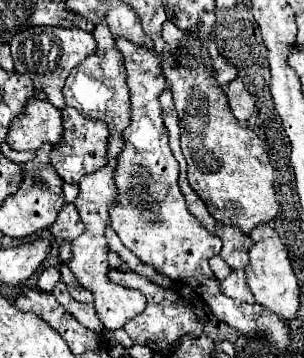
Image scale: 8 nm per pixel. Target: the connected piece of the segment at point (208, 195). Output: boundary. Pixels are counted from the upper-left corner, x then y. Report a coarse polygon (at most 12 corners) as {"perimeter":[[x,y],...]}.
{"perimeter":[[163,24],[189,184],[249,234],[279,210],[267,146],[213,60]]}

